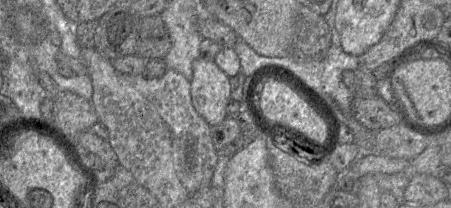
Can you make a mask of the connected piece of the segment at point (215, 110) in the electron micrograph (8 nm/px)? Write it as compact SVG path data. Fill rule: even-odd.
M202 57L193 63L191 100L197 113L211 126L220 124L226 117L231 101L230 78L214 60Z

